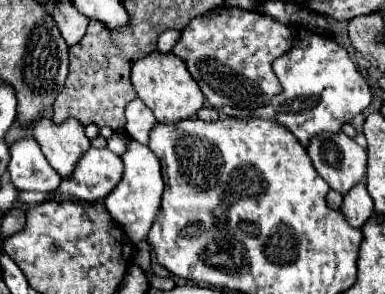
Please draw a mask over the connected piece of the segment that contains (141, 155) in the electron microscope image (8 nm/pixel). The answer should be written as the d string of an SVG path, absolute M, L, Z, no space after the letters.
M130 142L128 152L122 156L122 162L124 162L124 176L118 182L118 186L104 198L104 206L106 206L108 214L124 228L124 232L136 244L140 240L146 240L150 226L152 226L152 220L154 220L156 212L160 210L164 182L162 182L158 158L144 144Z

